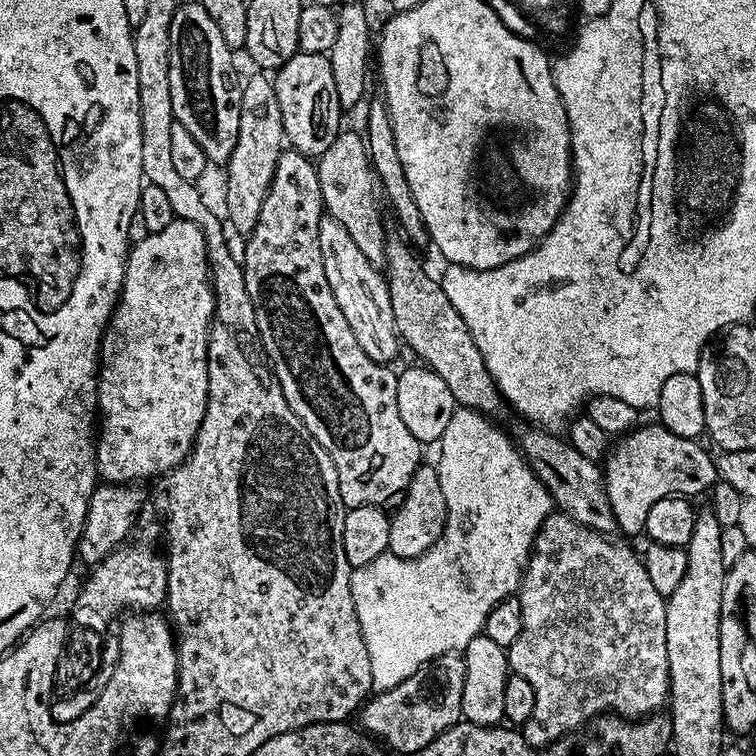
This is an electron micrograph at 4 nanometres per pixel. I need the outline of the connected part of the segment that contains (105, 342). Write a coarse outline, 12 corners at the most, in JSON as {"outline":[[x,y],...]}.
{"outline":[[202,230],[131,245],[100,341],[96,471],[167,474],[204,421]]}

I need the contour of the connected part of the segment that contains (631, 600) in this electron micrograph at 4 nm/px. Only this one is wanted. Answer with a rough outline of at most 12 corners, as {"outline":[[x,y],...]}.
{"outline":[[540,523],[508,666],[533,748],[669,699],[644,561]]}

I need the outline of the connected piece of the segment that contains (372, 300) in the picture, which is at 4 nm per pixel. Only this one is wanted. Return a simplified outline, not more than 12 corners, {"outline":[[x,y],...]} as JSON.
{"outline":[[320,219],[326,282],[366,358],[402,352],[383,271]]}

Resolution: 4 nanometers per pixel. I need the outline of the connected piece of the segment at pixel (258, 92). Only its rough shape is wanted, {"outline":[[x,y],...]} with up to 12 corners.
{"outline":[[267,75],[243,81],[226,220],[252,232],[286,148]]}

